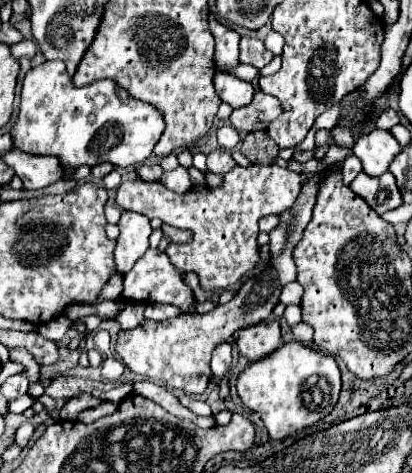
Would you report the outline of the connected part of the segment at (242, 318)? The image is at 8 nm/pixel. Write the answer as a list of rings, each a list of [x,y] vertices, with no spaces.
[[[316,173],[314,177],[308,177],[302,185],[302,191],[294,207],[280,213],[280,225],[270,233],[270,265],[266,267],[266,271],[262,271],[258,277],[248,279],[230,303],[216,305],[212,311],[182,313],[174,317],[172,321],[144,319],[138,327],[120,331],[114,349],[118,357],[122,359],[122,363],[130,371],[144,375],[150,381],[168,387],[170,391],[178,389],[178,391],[184,391],[186,395],[204,393],[210,381],[212,349],[216,349],[216,345],[220,343],[226,343],[236,331],[268,319],[274,305],[278,303],[282,285],[296,279],[296,265],[292,261],[292,249],[300,241],[302,231],[310,221],[312,207],[316,203],[318,181],[320,181],[320,173]]]

